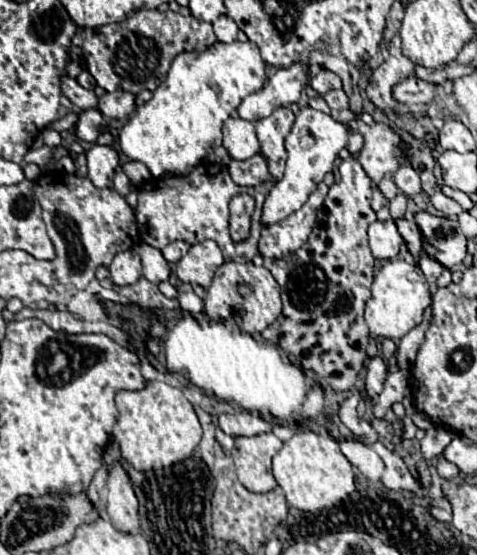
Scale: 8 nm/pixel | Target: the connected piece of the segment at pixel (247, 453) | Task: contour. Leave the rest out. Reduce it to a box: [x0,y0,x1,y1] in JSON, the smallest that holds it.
[232,432,282,492]

